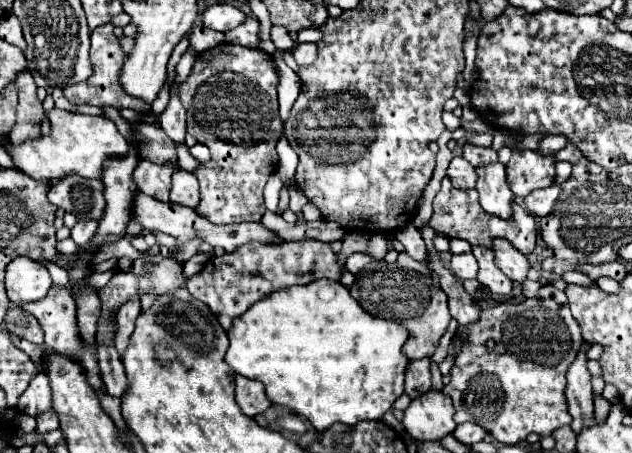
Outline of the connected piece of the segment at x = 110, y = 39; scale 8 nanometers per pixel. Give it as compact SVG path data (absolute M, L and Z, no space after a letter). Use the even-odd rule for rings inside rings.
M111 24L97 26L91 32L91 54L89 54L89 60L91 60L91 66L93 66L93 76L87 78L81 84L73 84L73 86L63 88L63 94L65 94L65 98L71 104L93 104L93 106L117 108L117 110L123 110L123 108L149 110L149 106L145 102L139 102L137 98L131 98L129 94L123 94L123 88L119 86L119 70L123 66L125 54L123 54L123 50L119 46L117 36L113 34L113 26Z

